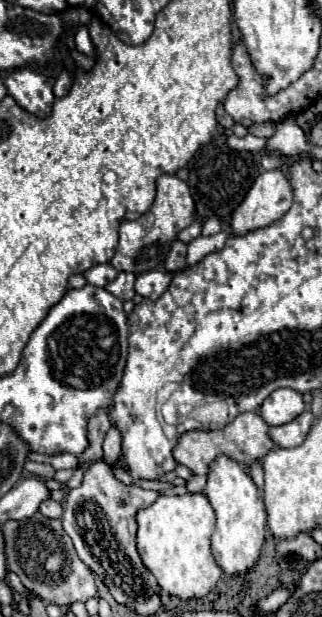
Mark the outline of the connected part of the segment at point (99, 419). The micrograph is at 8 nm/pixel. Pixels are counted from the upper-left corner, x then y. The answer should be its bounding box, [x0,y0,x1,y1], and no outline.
[80,408,112,462]

